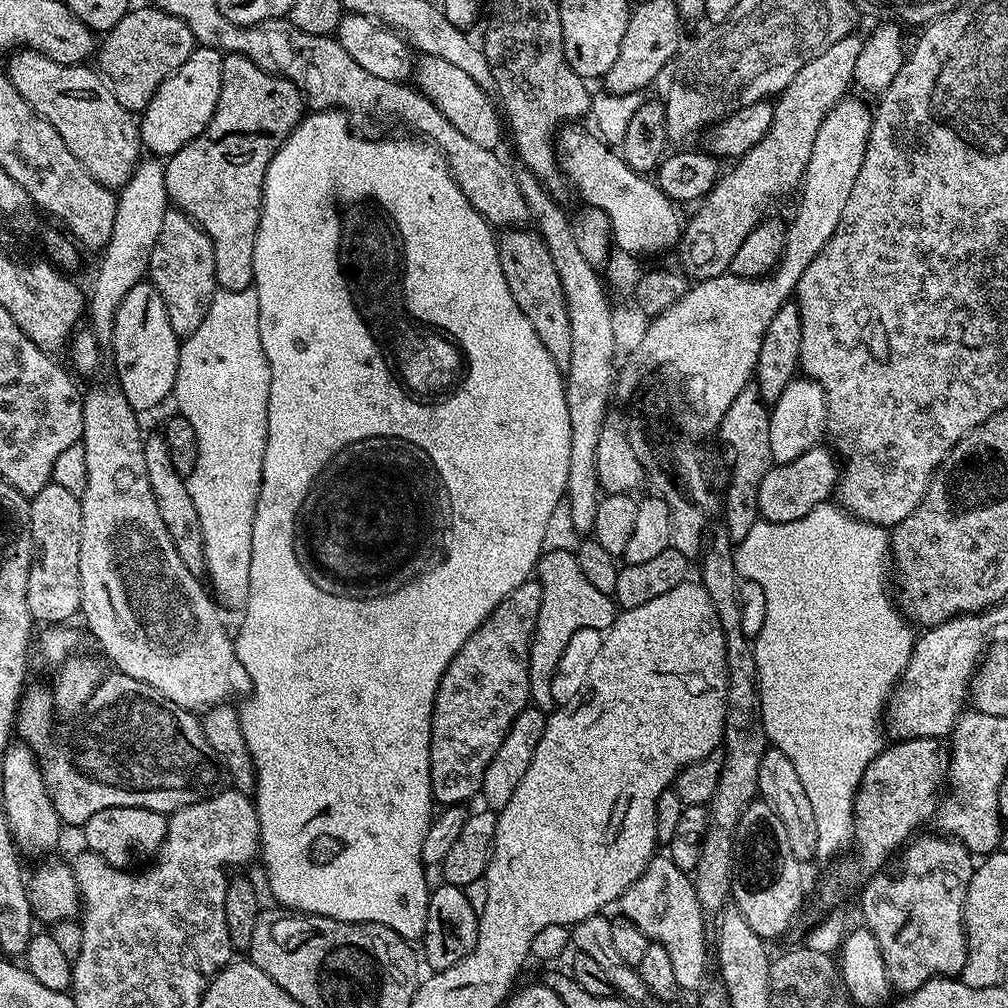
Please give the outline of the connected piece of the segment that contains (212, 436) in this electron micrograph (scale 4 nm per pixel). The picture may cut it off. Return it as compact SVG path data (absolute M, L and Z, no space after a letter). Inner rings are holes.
M255 287L237 292L217 290L210 310L206 310L206 318L202 318L202 326L198 326L194 334L183 337L172 396L176 400L175 411L184 416L198 434L198 462L186 479L194 510L198 510L198 522L202 522L206 580L217 605L236 613L247 608L250 598L252 535L266 458L271 381L272 371L262 350Z

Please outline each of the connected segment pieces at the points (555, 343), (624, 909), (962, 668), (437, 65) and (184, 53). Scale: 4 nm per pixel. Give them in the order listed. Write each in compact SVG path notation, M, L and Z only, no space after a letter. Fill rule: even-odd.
M512 226L499 233L498 247L502 274L506 274L506 286L510 286L510 294L514 294L514 302L518 302L530 326L534 326L534 334L542 338L542 346L546 346L556 365L564 370L567 369L570 358L570 328L562 288L544 241L539 235L531 231L523 232L520 228L522 227Z
M657 854L653 856L650 863L644 867L642 870L642 874L639 878L632 883L630 887L628 887L623 894L620 895L620 899L618 901L618 909L620 908L619 915L623 917L625 920L629 920L630 922L634 922L634 926L638 926L638 930L642 930L642 934L649 940L649 942L653 944L661 944L661 946L666 950L666 954L670 956L670 962L674 965L674 978L678 978L678 986L682 990L688 990L688 988L696 988L699 989L701 985L705 983L706 977L704 977L704 970L708 966L708 954L710 958L710 950L708 952L706 948L706 944L704 942L704 923L706 923L706 917L704 912L701 911L698 906L698 900L696 898L696 891L694 890L694 886L692 885L692 876L687 872L682 872L678 870L676 866L674 866L674 862L668 857L667 854Z
M973 615L948 620L947 623L938 625L937 628L927 629L923 633L924 637L921 640L919 637L913 643L908 664L904 667L904 672L896 681L892 691L889 692L882 709L882 728L889 741L934 740L947 737L951 733L952 727L956 724L956 719L962 711L960 695L963 692L965 695L966 689L969 687L970 673L973 671L974 661L981 651L980 624L976 620L979 619Z
M421 55L416 64L415 87L429 99L445 115L446 121L450 122L463 135L470 138L475 145L495 149L500 140L500 128L495 112L488 105L489 93L483 92L466 74L466 70L458 70L451 62L445 62L443 58Z
M158 6L133 7L122 18L122 22L118 22L118 26L110 29L101 40L104 41L101 44L99 41L94 56L95 67L110 93L126 111L133 114L143 113L160 83L170 73L176 72L178 66L190 58L192 49L197 47L190 26L186 26L182 18L174 18L174 14L164 12Z

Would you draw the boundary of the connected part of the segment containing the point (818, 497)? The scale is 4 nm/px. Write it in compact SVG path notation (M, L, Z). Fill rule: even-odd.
M825 447L811 448L794 462L773 464L768 469L756 494L756 510L760 520L768 520L772 524L798 522L798 518L806 518L810 510L814 510L829 499L838 479L838 468L829 451L823 448Z

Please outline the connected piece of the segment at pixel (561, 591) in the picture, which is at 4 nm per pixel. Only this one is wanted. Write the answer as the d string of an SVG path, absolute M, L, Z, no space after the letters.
M551 548L540 553L540 560L534 569L534 579L540 586L540 609L536 618L536 628L532 631L532 641L528 645L530 700L535 707L545 710L551 709L557 703L556 696L552 693L552 679L556 676L556 667L559 666L568 643L583 628L606 630L618 615L613 597L590 586L586 574L582 574L582 566L578 566L575 551Z

